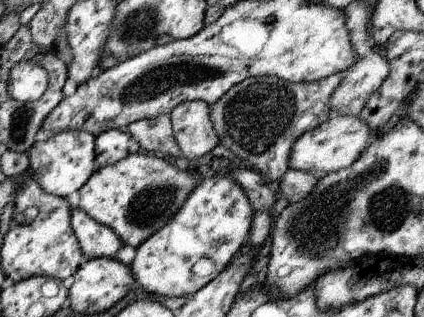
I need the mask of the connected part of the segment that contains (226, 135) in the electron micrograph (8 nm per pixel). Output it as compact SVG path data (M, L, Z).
M343 72L318 82L292 83L274 76L248 78L209 108L216 136L222 146L258 169L264 176L263 181L274 185L274 180L289 171L291 155L299 139L333 115L331 100L345 78Z

